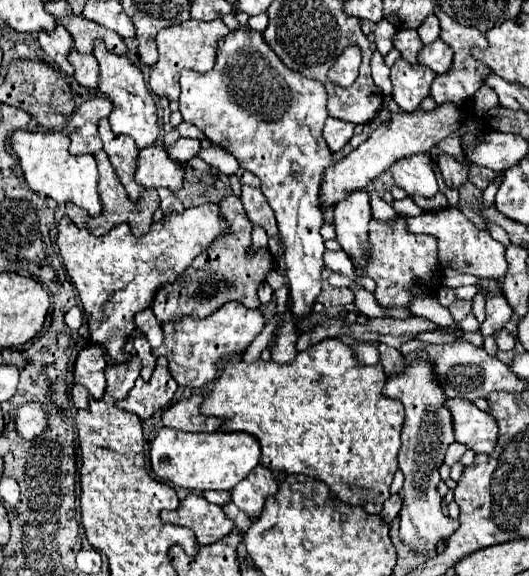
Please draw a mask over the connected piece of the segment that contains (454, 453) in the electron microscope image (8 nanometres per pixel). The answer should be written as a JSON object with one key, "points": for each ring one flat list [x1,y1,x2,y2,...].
{"points":[[453,442,453,446,449,446,449,450,445,452,445,464,449,464,449,466,453,466,455,462,459,462,461,460,461,456,467,452,467,448,465,446,461,446,459,442]]}

